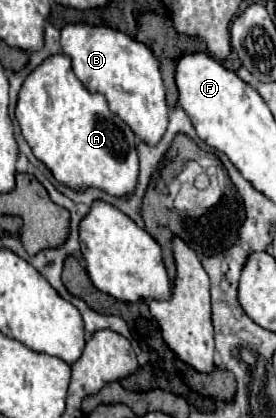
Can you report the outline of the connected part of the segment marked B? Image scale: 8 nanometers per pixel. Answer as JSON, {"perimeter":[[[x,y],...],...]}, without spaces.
{"perimeter":[[[69,23],[61,29],[61,49],[71,57],[73,71],[83,85],[89,91],[103,93],[109,109],[113,109],[113,113],[117,113],[133,129],[133,133],[139,135],[139,139],[155,145],[163,137],[169,107],[165,103],[159,61],[145,43],[113,27]]]}

